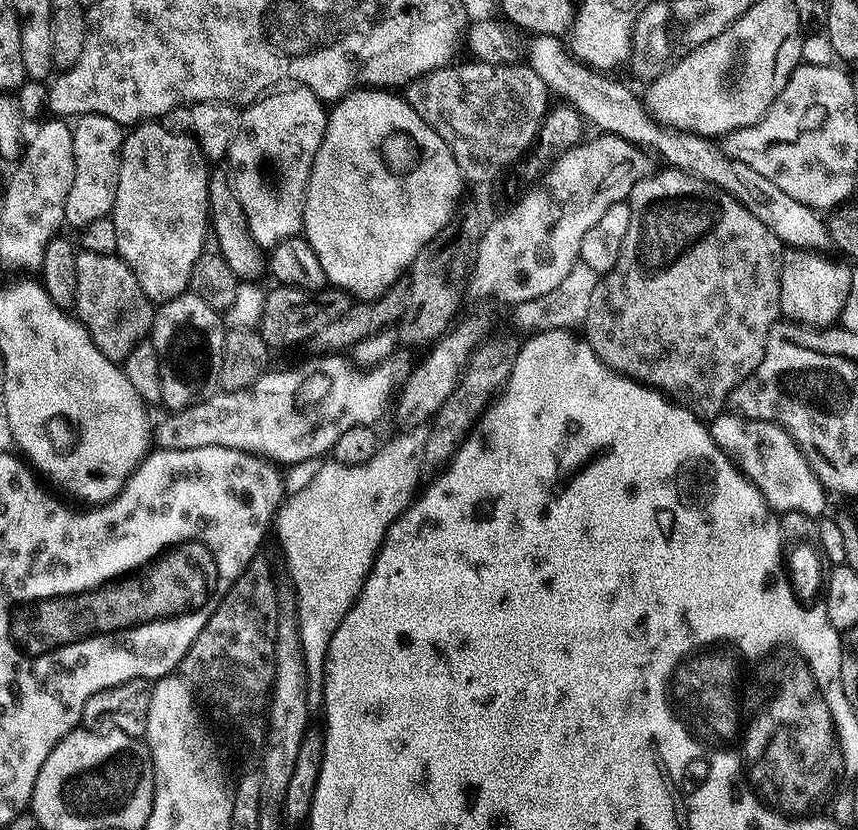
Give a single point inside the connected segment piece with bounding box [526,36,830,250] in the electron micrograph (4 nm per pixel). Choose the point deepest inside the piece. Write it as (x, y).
(612, 108)

